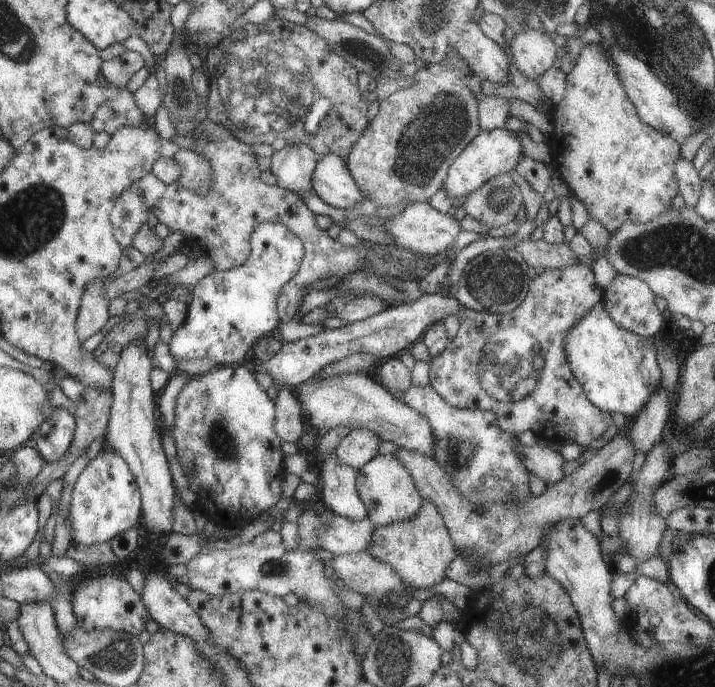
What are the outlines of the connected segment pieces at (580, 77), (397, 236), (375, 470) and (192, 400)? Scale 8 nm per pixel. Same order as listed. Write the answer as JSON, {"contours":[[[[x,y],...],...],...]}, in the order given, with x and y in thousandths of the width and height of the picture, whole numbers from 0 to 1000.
{"contours":[[[[815,66],[804,93],[790,109],[787,140],[775,154],[775,202],[769,210],[778,261],[789,262],[800,282],[818,301],[824,320],[838,323],[855,338],[874,322],[902,325],[938,304],[938,290],[948,279],[943,239],[950,230],[951,210],[937,195],[905,183],[892,170],[846,66]]],[[[580,293],[564,303],[555,314],[538,319],[538,338],[547,346],[547,355],[552,355],[558,361],[569,361],[578,370],[589,370],[589,373],[608,373],[608,370],[625,364],[645,336],[641,310],[620,311],[606,304],[599,294]]],[[[527,661],[498,684],[498,712],[523,767],[575,757],[590,739],[587,719],[573,687],[550,661]]],[[[336,528],[301,533],[284,547],[266,547],[248,574],[245,611],[238,626],[246,668],[264,702],[263,710],[271,712],[273,739],[301,763],[338,769],[392,726],[396,690],[390,636],[383,626],[383,614],[382,585],[362,565],[352,540]]]]}

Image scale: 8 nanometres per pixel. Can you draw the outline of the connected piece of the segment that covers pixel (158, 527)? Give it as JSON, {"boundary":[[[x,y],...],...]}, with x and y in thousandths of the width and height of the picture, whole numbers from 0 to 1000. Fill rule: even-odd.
{"boundary":[[[186,495],[166,514],[155,556],[155,594],[145,632],[145,649],[158,652],[187,689],[189,702],[197,715],[200,767],[214,777],[228,779],[241,771],[242,707],[236,710],[234,667],[225,652],[222,630],[217,623],[217,588],[208,562],[208,521],[200,507],[201,495]]]}

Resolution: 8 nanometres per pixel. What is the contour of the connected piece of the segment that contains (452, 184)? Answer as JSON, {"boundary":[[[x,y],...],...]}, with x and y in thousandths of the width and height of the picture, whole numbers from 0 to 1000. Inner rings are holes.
{"boundary":[[[678,188],[657,205],[631,240],[629,252],[620,263],[620,277],[631,288],[648,288],[667,277],[678,263],[695,253],[703,253],[717,247],[724,240],[730,227],[726,201],[723,195],[703,188]]]}

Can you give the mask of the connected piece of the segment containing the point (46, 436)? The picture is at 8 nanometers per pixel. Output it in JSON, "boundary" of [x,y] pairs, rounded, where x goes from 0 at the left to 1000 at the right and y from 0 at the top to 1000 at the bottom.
{"boundary":[[[80,592],[55,626],[49,627],[45,649],[57,661],[60,674],[83,672],[98,655],[106,616],[103,604]]]}

